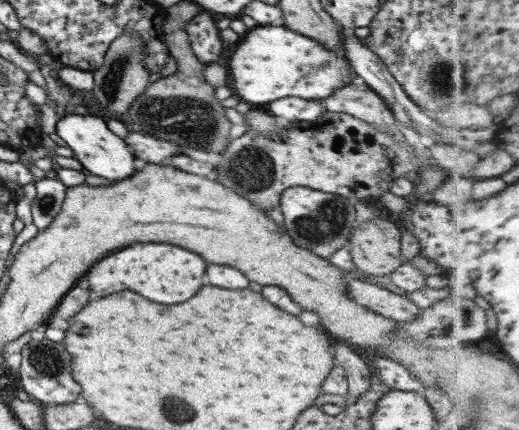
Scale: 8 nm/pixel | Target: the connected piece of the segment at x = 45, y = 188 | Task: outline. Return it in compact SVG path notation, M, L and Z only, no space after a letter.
M54 175L36 182L37 195L31 204L31 211L33 223L39 232L53 221L54 215L59 213L67 188Z

